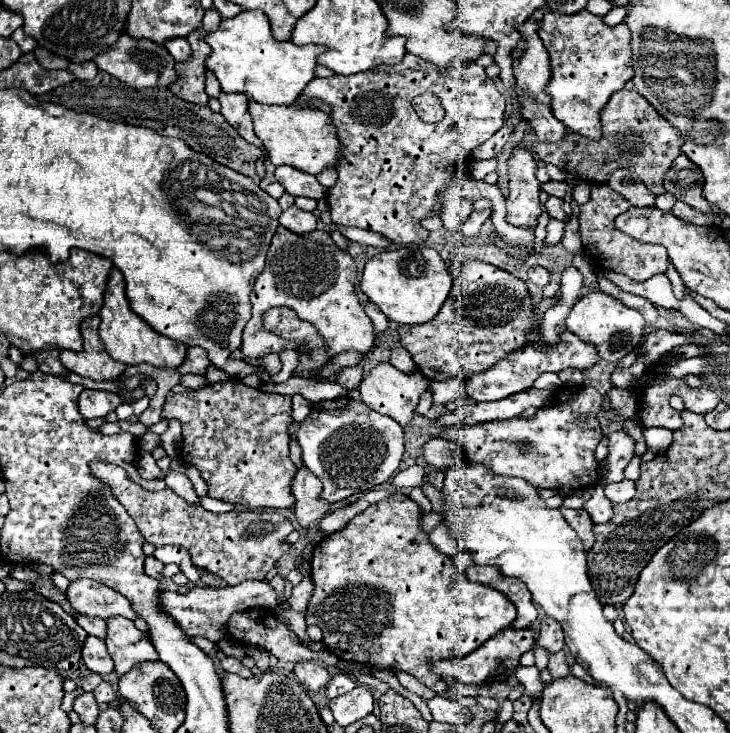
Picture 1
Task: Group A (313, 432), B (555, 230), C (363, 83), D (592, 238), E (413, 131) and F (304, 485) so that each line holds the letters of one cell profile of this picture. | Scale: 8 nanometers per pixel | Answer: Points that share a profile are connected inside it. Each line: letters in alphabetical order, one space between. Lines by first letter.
A
B
C E
D
F

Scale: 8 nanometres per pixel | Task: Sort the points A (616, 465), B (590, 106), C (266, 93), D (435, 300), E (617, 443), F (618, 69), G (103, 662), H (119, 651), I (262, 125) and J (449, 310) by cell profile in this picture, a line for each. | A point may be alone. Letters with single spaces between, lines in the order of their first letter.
A E
B F
C
D
G
H
I
J

